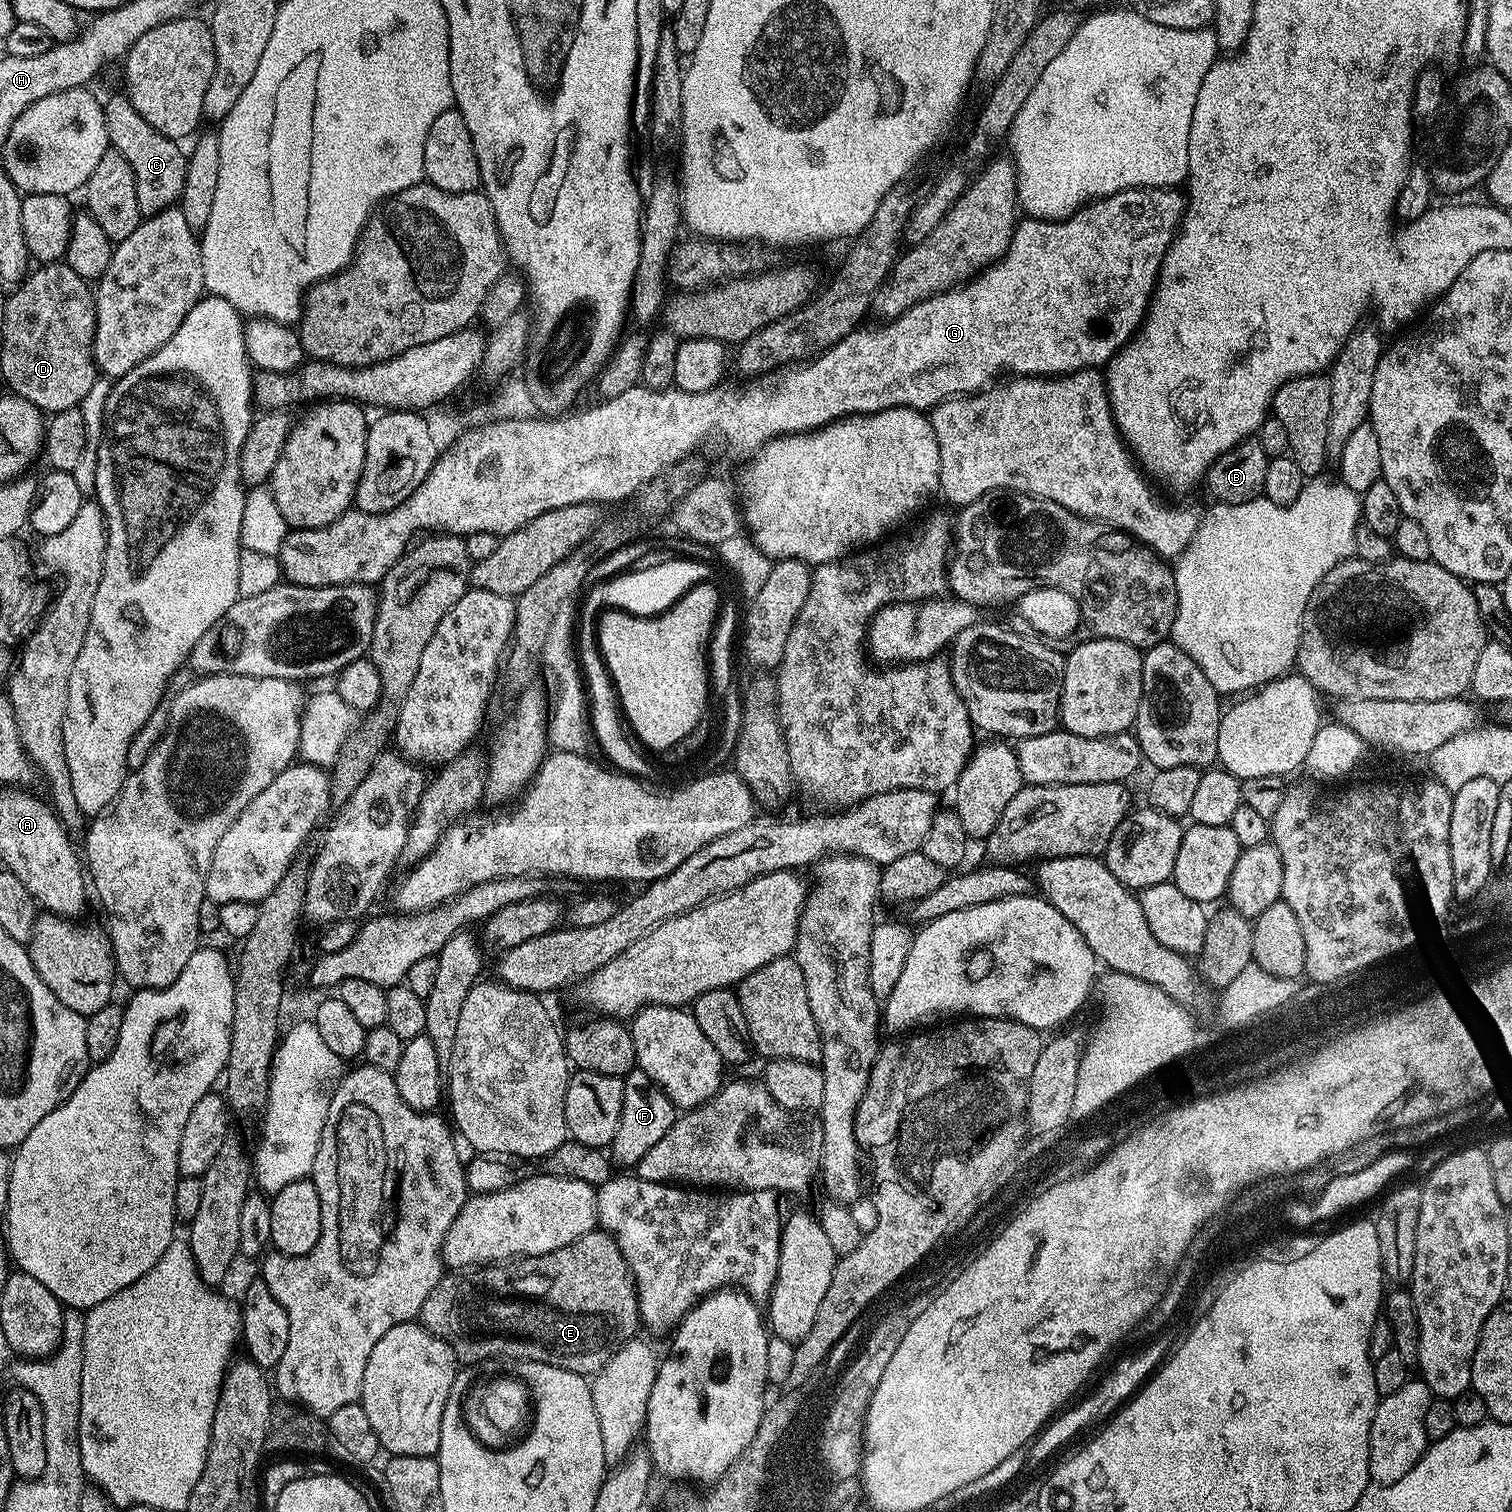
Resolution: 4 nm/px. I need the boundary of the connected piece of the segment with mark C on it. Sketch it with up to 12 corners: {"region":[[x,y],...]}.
{"region":[[127,95],[103,101],[108,143],[130,162],[141,217],[173,207],[185,149]]}

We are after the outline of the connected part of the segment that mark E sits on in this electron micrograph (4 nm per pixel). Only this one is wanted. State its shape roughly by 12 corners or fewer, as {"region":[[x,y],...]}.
{"region":[[603,1230],[449,1271],[418,1320],[461,1365],[585,1378],[642,1328]]}

